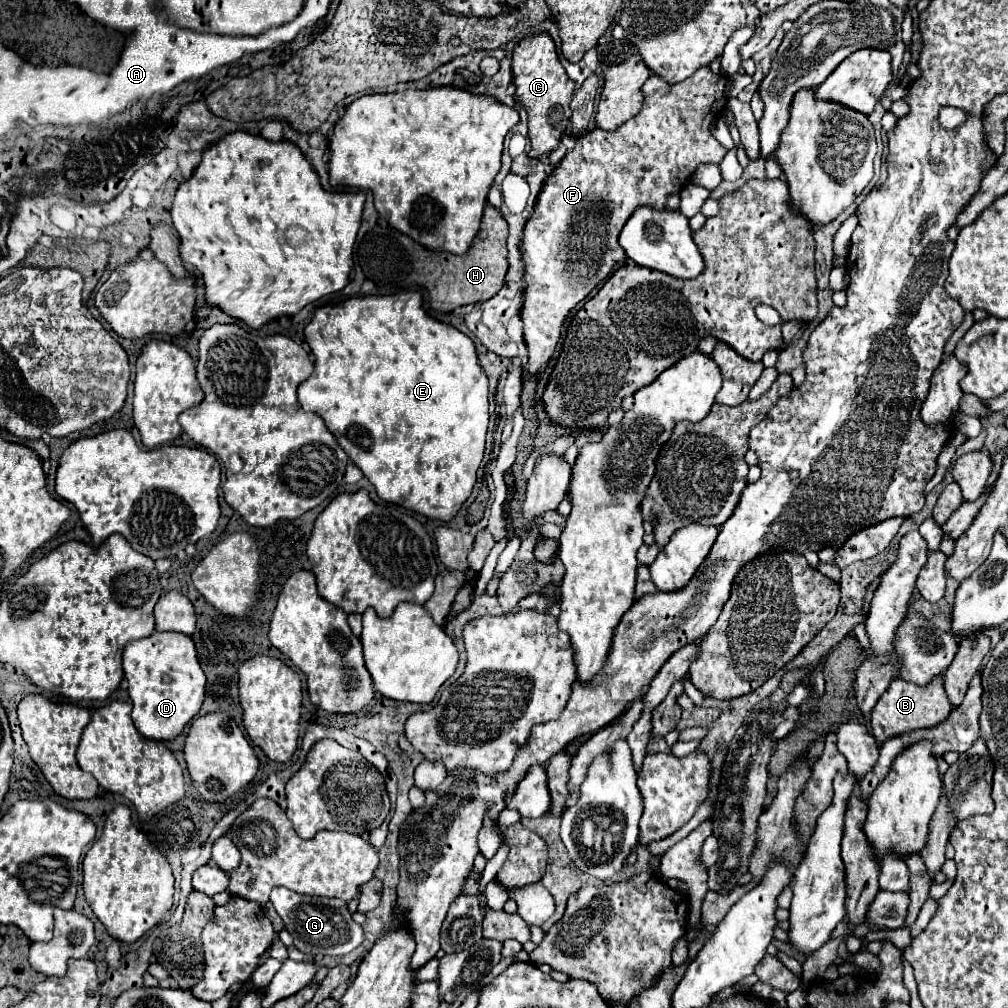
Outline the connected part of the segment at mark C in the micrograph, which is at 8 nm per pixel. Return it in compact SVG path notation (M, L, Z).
M537 32L521 40L513 50L513 82L517 86L515 100L527 110L529 116L529 156L539 158L545 152L551 152L559 146L565 126L571 118L571 98L575 92L575 82L567 76L565 68L559 62L557 48L553 38L547 32Z

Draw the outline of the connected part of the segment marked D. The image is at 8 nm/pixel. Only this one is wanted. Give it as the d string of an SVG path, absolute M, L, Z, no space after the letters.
M155 630L147 638L133 640L123 650L123 670L129 680L129 698L133 704L131 716L135 728L143 736L153 740L173 740L201 710L205 696L205 674L199 666L191 636Z

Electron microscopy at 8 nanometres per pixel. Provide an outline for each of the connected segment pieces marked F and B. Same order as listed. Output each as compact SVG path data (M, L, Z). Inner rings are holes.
M703 66L691 78L677 84L669 84L661 76L657 78L657 74L651 74L641 90L645 94L645 104L637 116L623 122L615 132L601 128L587 132L577 140L575 148L565 154L561 164L553 170L547 184L543 186L533 216L523 230L521 252L525 262L525 302L521 308L521 320L529 350L529 364L525 368L529 374L537 376L545 370L557 346L561 324L565 322L567 314L581 300L585 300L591 290L609 278L615 266L627 260L617 238L629 216L641 206L665 208L665 198L669 194L677 194L699 164L719 164L727 152L727 148L721 146L709 130L711 122L719 118L727 104L727 76L715 74L709 66Z
M901 676L893 678L889 688L885 690L885 694L879 698L877 706L871 712L871 728L873 728L873 736L877 738L877 744L883 744L887 738L903 734L903 732L911 732L915 728L927 728L927 726L935 726L939 722L943 722L949 712L951 712L951 704L945 692L945 684L943 684L943 676L933 678L929 684L925 686L917 686L913 682L903 680Z

